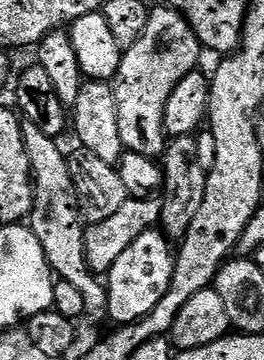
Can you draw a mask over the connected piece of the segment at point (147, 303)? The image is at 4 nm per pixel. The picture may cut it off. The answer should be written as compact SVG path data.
M150 230L139 234L127 250L115 261L115 266L107 274L107 291L109 294L109 315L114 325L133 324L149 316L159 302L163 302L163 294L171 286L171 274L175 274L175 248L160 231Z

